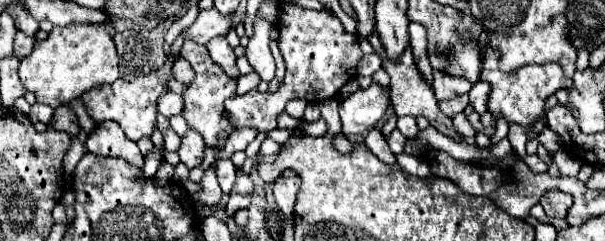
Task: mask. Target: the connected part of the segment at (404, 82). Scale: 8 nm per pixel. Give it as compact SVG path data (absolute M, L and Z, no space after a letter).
M372 34L372 38L368 38L368 42L372 44L374 52L382 58L382 68L384 68L384 70L388 72L388 76L390 76L392 108L394 108L394 112L396 112L398 116L406 116L406 114L410 114L410 116L426 116L428 122L430 122L436 130L440 130L442 134L446 134L446 136L450 136L450 138L454 138L454 140L460 140L460 134L454 130L450 118L440 112L438 100L436 100L434 94L432 94L432 88L428 86L426 78L424 78L422 72L418 70L418 66L416 66L416 62L414 62L414 56L412 56L412 46L408 46L408 50L404 50L404 54L402 54L396 62L384 62L384 50L380 50L380 38L378 38L378 34Z

